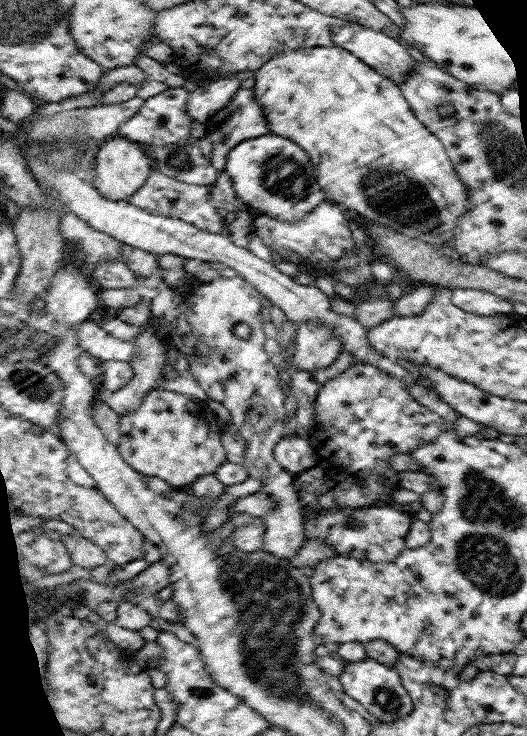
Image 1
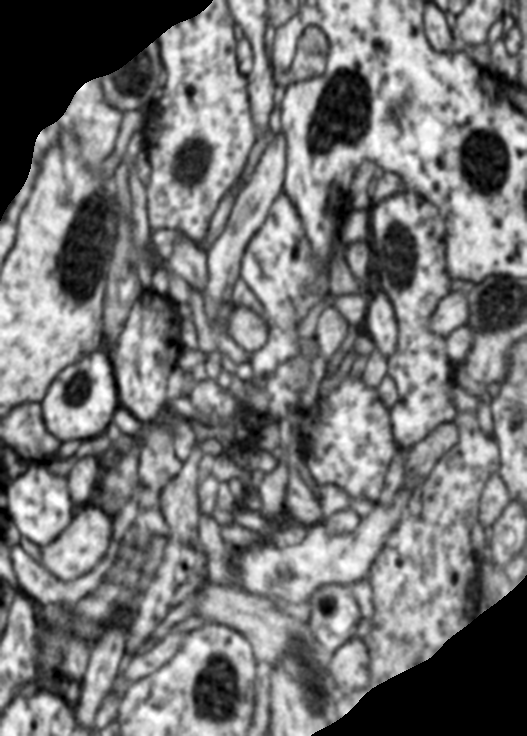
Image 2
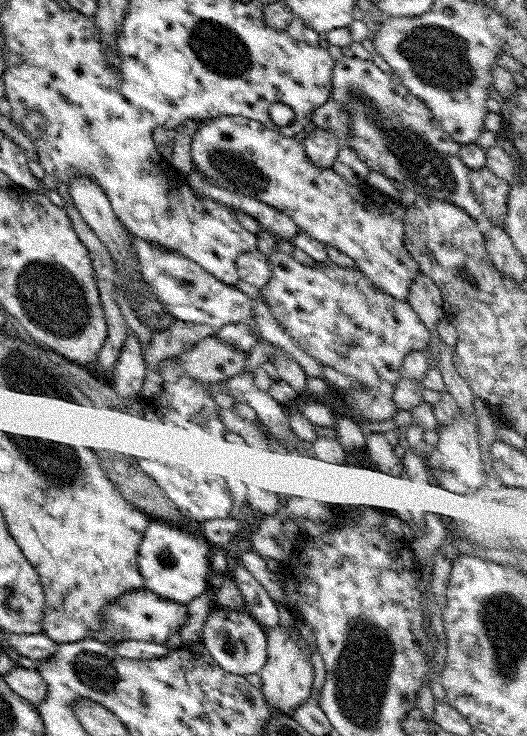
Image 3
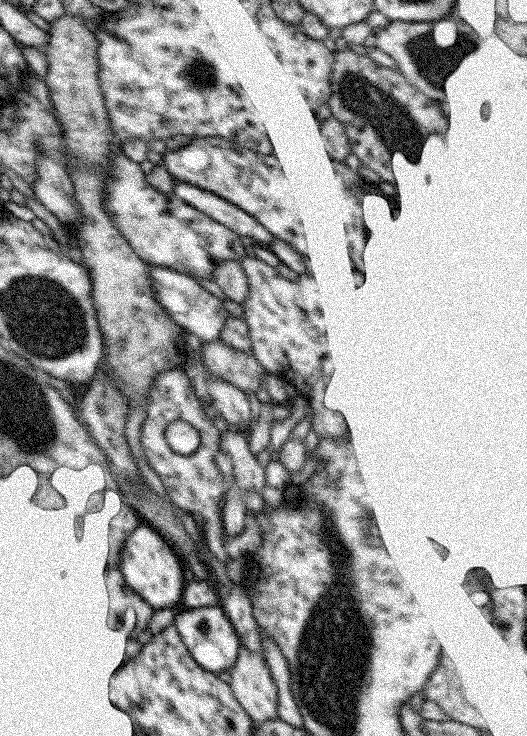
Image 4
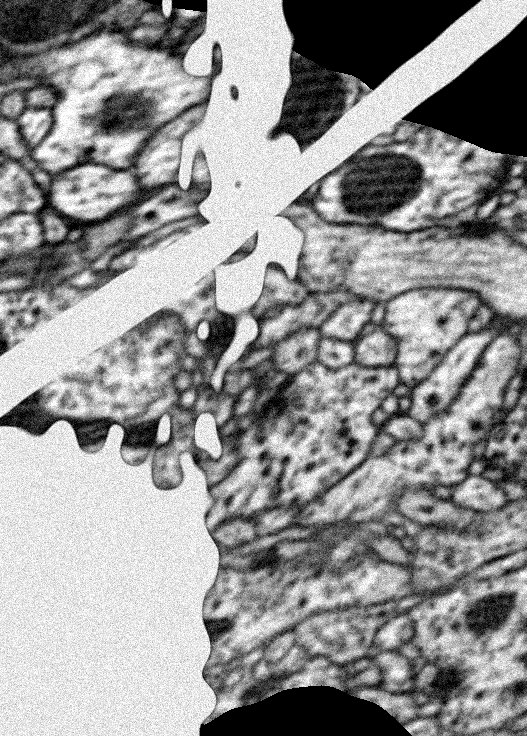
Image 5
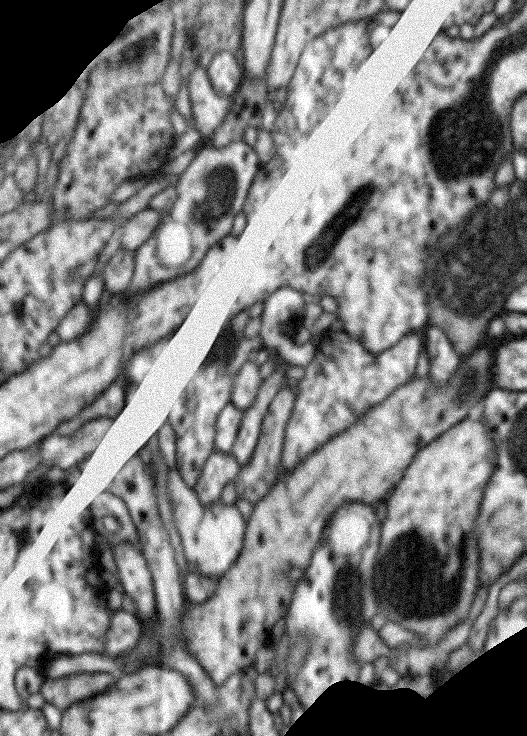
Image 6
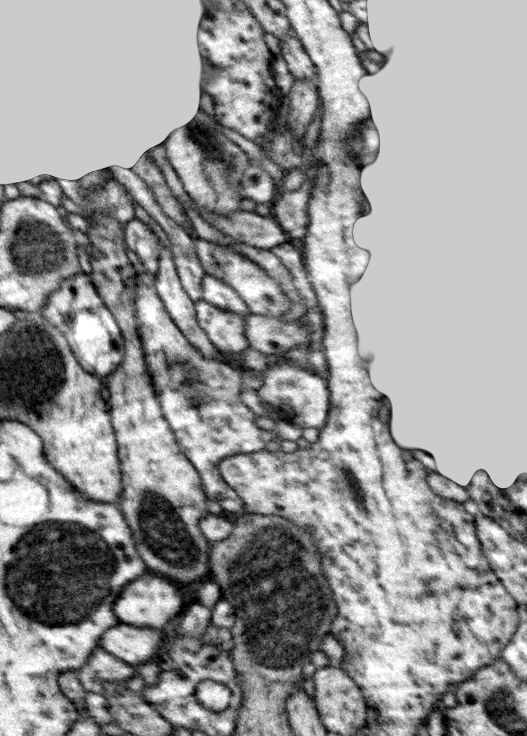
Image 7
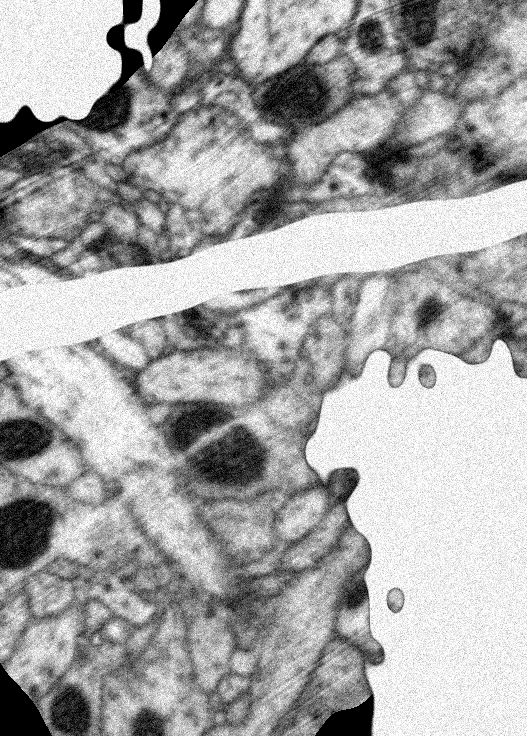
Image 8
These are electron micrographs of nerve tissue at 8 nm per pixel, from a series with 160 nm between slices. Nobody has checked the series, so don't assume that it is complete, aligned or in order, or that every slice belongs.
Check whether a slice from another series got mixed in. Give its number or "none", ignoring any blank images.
8

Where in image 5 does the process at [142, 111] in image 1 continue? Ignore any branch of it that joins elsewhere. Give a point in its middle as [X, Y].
[19, 234]

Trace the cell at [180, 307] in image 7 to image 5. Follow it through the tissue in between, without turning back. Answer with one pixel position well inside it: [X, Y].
[276, 324]

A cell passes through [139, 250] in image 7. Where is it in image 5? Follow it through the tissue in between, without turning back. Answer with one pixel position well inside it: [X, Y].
[421, 324]

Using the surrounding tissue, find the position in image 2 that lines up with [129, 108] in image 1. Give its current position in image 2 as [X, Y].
[36, 560]

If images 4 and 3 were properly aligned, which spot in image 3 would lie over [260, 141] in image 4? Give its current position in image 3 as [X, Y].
[279, 119]

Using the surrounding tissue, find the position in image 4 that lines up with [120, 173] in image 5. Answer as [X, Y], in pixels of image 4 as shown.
[121, 555]

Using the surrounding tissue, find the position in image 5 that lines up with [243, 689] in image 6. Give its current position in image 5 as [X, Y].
[520, 214]

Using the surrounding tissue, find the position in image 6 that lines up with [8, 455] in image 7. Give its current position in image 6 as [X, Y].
[479, 556]

